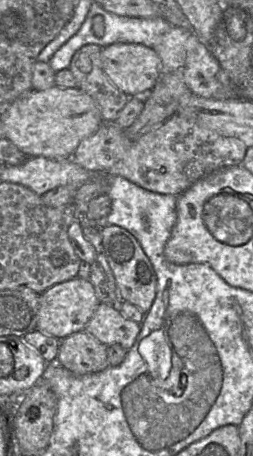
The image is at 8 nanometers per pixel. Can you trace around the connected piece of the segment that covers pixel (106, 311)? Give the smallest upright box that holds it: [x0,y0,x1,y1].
[84,303,141,350]

